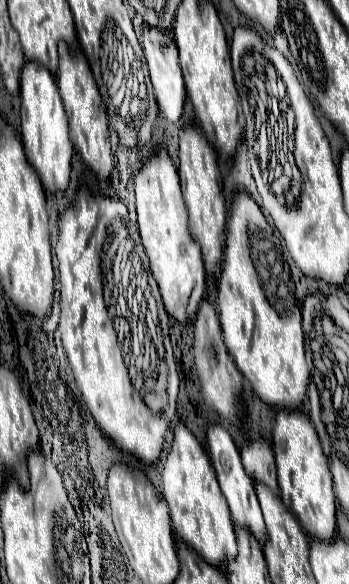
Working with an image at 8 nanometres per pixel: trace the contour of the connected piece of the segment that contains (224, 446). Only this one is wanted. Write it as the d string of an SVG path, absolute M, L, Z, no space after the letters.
M211 424L207 428L207 446L209 446L209 458L213 462L213 468L217 472L217 480L219 480L219 486L221 486L221 492L223 496L227 498L227 504L229 504L229 510L231 510L231 518L233 518L233 524L235 526L243 526L243 528L249 528L259 540L261 544L265 542L265 520L263 520L263 514L261 514L261 508L259 508L259 502L257 502L257 494L255 494L255 484L251 480L251 476L247 476L245 468L243 468L243 462L241 462L241 454L233 442L233 438L229 436L229 432L219 426L219 424Z

